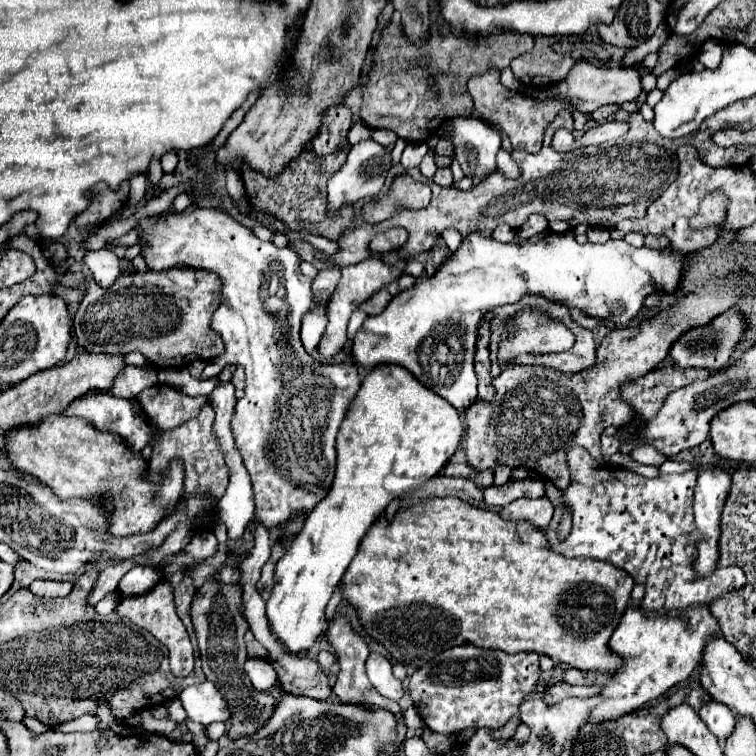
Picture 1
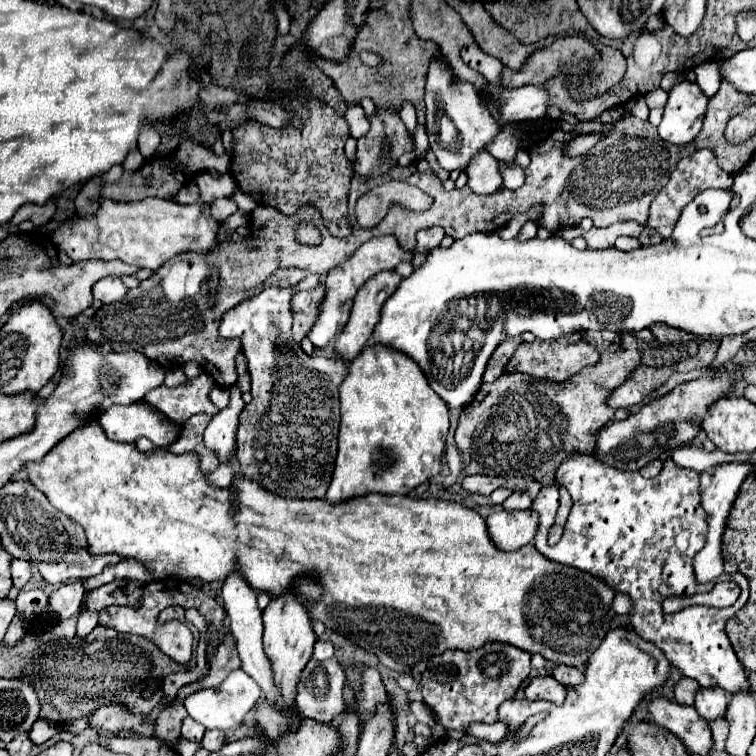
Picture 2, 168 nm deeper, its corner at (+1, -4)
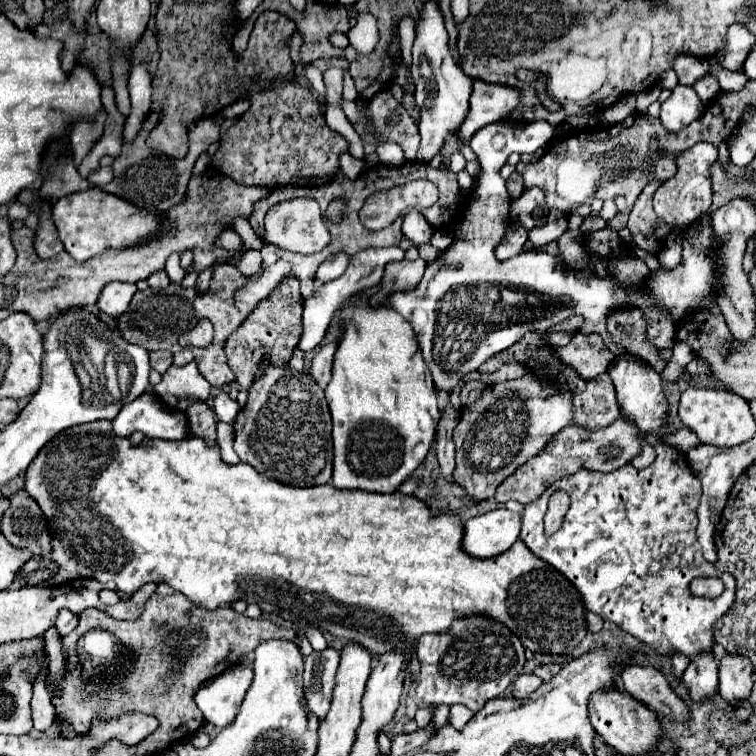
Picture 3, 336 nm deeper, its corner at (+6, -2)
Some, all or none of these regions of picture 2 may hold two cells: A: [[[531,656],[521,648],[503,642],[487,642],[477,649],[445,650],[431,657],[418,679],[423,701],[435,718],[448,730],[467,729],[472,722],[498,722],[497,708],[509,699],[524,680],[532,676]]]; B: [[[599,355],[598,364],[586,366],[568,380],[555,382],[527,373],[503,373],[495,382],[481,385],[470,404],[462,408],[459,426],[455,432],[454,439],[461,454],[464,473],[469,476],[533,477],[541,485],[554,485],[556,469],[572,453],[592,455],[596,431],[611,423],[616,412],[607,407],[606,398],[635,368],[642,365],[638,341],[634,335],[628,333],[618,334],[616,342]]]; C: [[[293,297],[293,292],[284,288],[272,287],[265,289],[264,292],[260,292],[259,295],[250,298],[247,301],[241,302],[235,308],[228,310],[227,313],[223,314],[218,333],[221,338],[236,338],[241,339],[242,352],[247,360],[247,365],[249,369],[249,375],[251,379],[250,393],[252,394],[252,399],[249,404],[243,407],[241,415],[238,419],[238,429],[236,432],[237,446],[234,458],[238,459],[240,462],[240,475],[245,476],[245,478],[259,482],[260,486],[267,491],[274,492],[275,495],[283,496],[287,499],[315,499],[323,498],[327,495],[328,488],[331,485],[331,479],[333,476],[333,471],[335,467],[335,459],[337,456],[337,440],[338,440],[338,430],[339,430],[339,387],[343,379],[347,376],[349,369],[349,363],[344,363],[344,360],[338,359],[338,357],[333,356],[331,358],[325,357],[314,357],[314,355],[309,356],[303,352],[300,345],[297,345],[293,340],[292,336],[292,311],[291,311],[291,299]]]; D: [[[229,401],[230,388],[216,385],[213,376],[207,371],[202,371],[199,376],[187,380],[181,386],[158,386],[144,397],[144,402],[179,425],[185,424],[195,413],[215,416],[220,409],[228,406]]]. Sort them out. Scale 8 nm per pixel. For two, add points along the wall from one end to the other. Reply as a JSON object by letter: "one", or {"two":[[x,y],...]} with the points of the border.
{"A":"one","B":"one","C":"one","D":{"two":[[215,384],[210,390],[209,398],[220,408]]}}

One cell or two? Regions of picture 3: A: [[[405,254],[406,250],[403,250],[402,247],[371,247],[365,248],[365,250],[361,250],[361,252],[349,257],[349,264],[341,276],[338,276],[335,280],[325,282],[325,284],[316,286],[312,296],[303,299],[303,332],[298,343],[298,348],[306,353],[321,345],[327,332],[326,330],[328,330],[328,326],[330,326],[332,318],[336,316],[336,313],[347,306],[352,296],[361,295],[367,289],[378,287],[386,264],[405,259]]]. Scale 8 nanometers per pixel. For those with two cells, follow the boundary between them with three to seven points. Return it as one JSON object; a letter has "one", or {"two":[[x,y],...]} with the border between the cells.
{"A":"one"}

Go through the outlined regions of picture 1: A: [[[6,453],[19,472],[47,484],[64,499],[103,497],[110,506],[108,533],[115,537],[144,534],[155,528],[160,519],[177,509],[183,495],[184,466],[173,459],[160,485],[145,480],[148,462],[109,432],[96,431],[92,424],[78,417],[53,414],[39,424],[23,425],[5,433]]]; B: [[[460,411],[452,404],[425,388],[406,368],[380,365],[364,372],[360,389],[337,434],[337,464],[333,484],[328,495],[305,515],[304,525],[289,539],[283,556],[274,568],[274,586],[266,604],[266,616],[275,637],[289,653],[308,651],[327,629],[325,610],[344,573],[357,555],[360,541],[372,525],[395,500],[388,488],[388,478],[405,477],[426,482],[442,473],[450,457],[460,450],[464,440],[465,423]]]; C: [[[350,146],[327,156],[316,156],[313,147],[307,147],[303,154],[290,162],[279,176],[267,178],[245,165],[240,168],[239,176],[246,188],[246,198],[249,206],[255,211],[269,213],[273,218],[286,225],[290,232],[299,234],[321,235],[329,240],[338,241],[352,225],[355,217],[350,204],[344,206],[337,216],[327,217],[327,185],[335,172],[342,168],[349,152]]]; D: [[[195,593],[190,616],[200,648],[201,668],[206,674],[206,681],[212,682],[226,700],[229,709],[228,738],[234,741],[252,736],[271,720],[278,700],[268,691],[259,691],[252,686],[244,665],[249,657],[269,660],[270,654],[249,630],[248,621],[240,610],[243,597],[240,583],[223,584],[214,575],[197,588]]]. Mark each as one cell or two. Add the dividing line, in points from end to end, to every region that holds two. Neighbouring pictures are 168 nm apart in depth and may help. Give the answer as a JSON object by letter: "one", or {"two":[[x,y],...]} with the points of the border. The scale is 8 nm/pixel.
{"A":"one","B":"one","C":"one","D":{"two":[[248,628],[244,635],[244,644],[249,656]]}}

